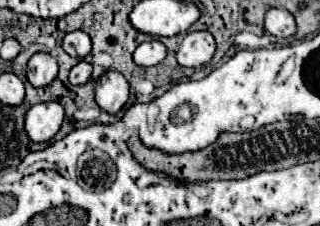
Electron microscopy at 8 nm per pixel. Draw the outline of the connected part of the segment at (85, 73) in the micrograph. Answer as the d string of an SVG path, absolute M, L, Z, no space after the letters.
M79 61L69 73L69 83L71 85L85 85L91 79L91 71L93 71L93 67L87 61Z

